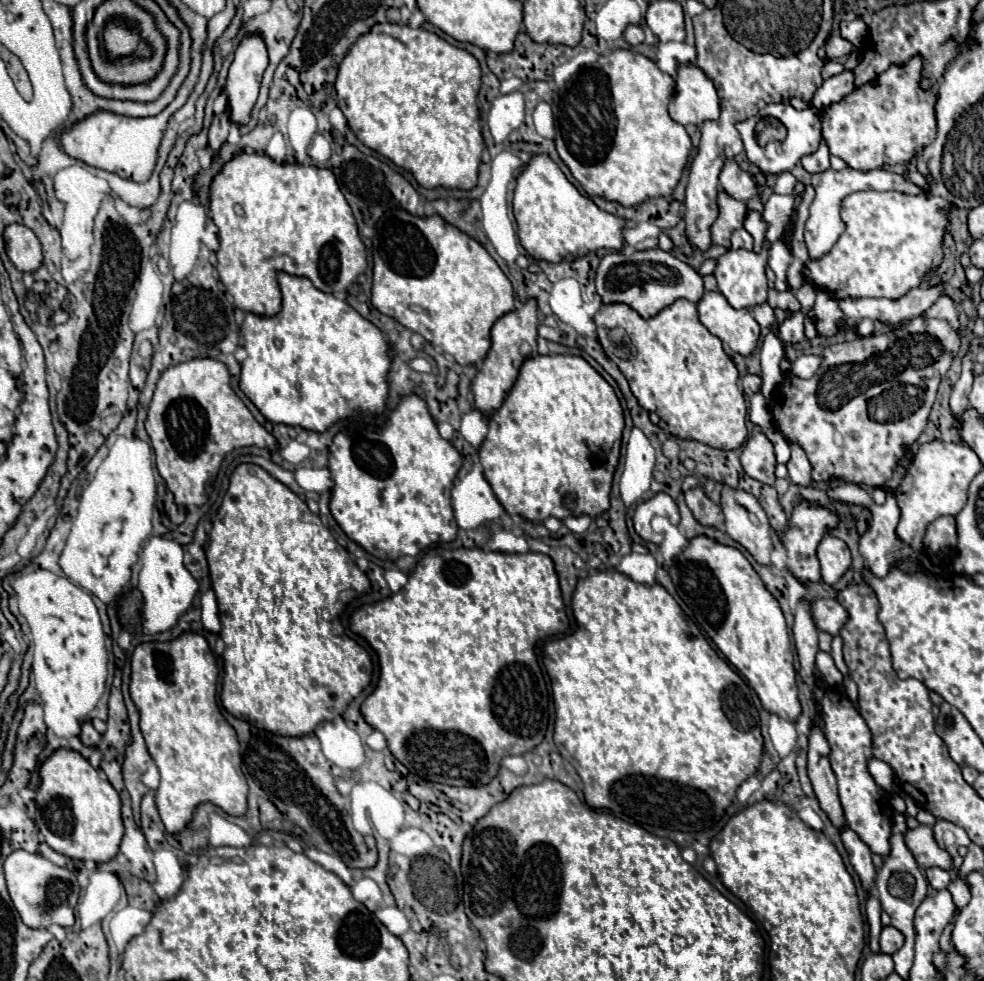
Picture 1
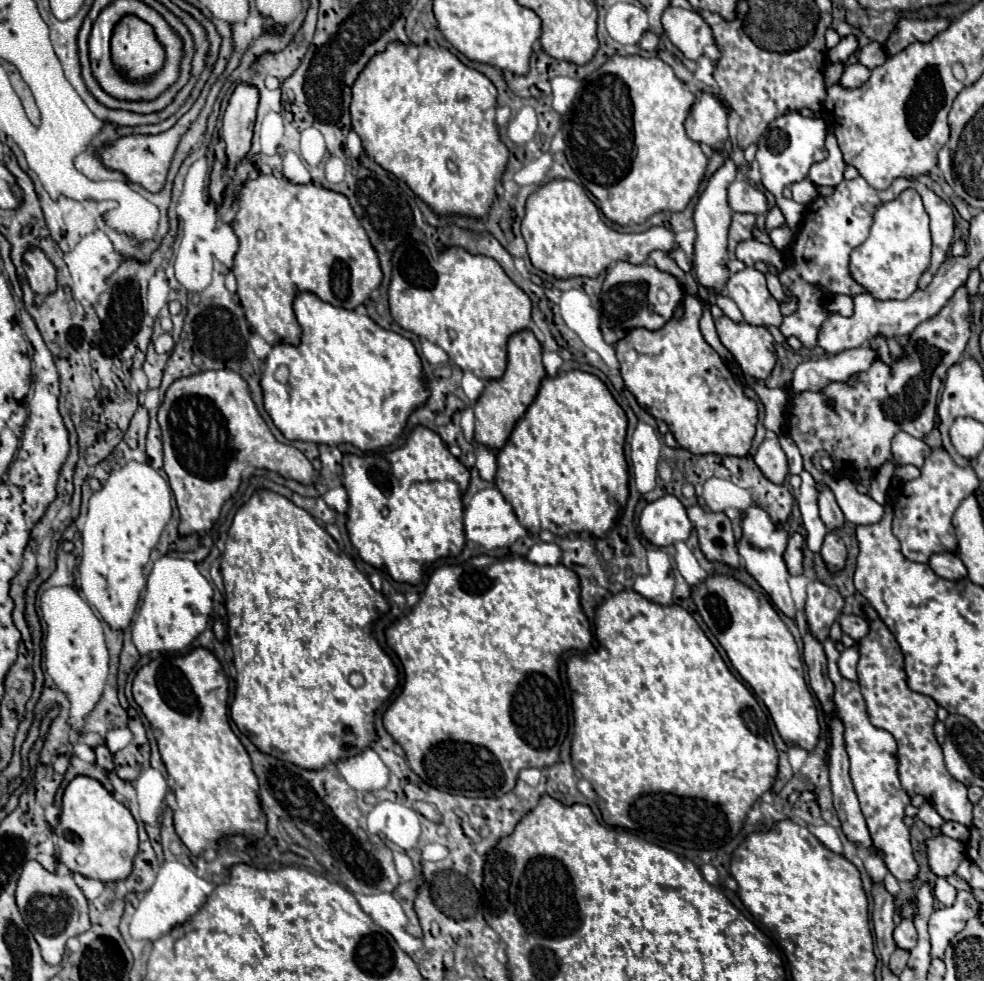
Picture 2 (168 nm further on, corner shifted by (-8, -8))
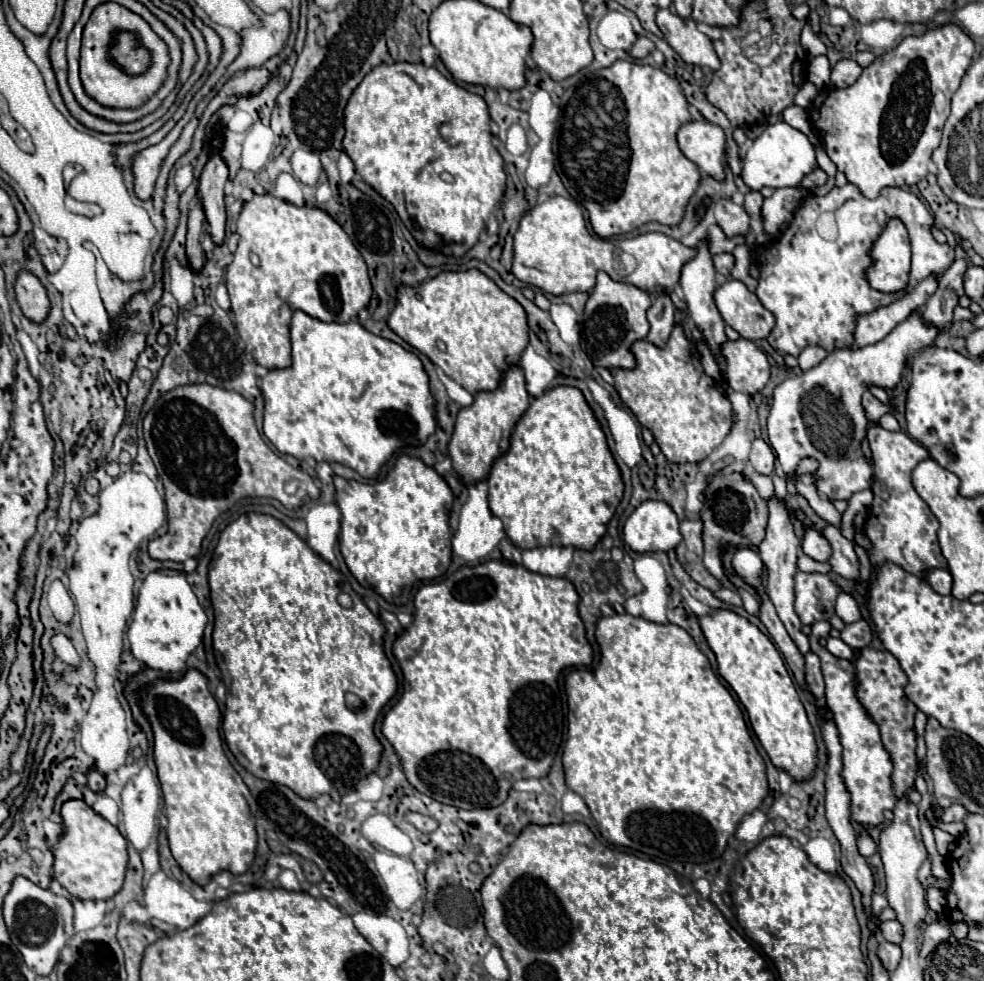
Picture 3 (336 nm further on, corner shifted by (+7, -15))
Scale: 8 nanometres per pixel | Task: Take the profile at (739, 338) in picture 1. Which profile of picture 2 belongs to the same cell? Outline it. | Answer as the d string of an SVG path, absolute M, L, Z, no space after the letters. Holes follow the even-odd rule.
M720 316L716 320L716 332L744 374L756 380L764 380L772 374L778 356L774 338L764 326L736 324L728 316Z

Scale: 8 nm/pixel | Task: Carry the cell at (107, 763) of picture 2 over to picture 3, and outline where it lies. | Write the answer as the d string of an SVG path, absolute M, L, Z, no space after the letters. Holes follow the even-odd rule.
M89 769L89 773L87 773L87 785L93 791L103 791L105 789L105 777L97 769Z

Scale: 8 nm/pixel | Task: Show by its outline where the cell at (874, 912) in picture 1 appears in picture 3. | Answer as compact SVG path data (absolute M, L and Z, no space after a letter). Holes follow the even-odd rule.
M861 833L861 835L859 835L859 839L857 839L857 849L859 849L859 853L861 853L863 857L871 857L871 855L877 851L873 839L871 839L867 833Z

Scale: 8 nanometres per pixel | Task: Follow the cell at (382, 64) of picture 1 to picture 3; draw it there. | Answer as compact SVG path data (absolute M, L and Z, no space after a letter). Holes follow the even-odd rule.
M399 61L399 63L393 63L393 65L385 65L383 63L383 65L373 67L363 77L363 81L355 87L355 91L351 93L351 97L349 97L347 105L345 105L345 111L343 111L343 123L345 123L343 147L345 147L345 153L351 157L351 161L355 163L355 171L363 177L363 181L367 185L371 185L389 203L393 203L395 209L407 211L415 223L429 223L431 227L435 227L439 231L439 235L443 237L445 243L457 243L457 245L461 245L461 253L465 253L467 249L471 249L479 241L479 235L485 229L485 221L487 221L489 213L499 205L503 189L505 189L503 159L501 159L499 151L493 147L493 143L491 143L489 121L491 119L489 119L487 103L479 95L469 93L467 89L459 87L455 81L449 81L447 77L443 77L435 67L427 67L423 63L407 63L407 61Z

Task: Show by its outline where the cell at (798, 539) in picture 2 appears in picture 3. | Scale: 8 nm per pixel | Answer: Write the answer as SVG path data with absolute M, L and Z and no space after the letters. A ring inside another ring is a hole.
M771 497L769 501L769 525L767 525L767 533L765 533L765 539L759 543L759 555L765 563L765 569L767 569L767 593L769 593L769 599L771 603L775 605L777 609L777 615L779 619L783 621L789 637L795 641L795 645L799 647L801 655L807 655L811 649L809 649L809 639L807 635L801 631L801 621L797 617L797 613L793 611L793 601L795 601L795 591L793 591L793 577L797 573L797 551L799 551L799 539L793 531L793 525L791 525L791 517L785 509L783 503L779 503L775 497Z

